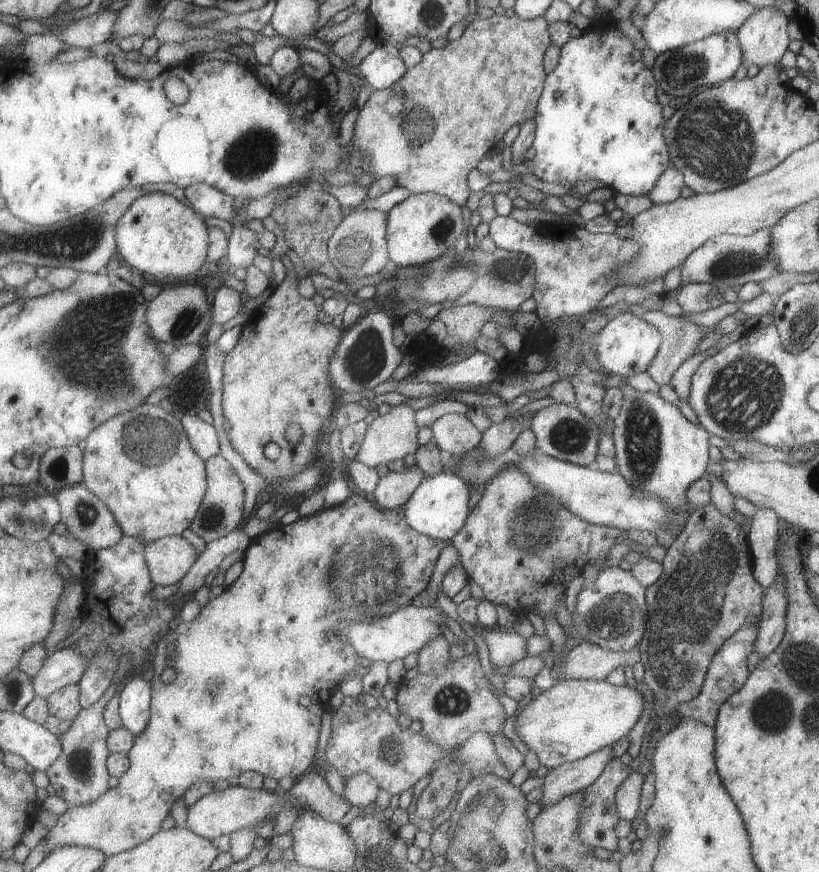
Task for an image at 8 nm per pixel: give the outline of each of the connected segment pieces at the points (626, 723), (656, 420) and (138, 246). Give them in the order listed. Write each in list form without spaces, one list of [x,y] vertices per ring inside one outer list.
[[[572,679],[559,681],[554,687],[543,691],[532,702],[521,705],[517,716],[516,731],[520,739],[534,751],[542,764],[550,770],[554,770],[566,763],[581,761],[589,754],[598,752],[601,748],[613,745],[618,739],[626,737],[633,726],[645,712],[645,707],[650,696],[644,697],[636,688],[627,684],[614,686],[607,681],[585,681],[584,679]]]
[[[622,385],[623,403],[619,415],[612,420],[613,436],[616,453],[616,464],[622,477],[633,488],[640,487],[647,493],[661,498],[671,509],[685,509],[690,505],[686,496],[687,486],[701,476],[707,475],[710,457],[708,450],[712,446],[708,438],[709,432],[700,424],[694,424],[686,419],[678,405],[674,405],[662,398],[660,393],[641,391],[631,385]]]
[[[161,190],[146,194],[126,213],[117,228],[118,249],[126,262],[140,273],[186,278],[204,270],[210,262],[213,241],[210,227],[201,211]]]

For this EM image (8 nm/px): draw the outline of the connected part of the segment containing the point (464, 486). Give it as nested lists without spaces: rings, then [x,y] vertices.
[[[444,472],[428,477],[406,506],[410,524],[422,534],[452,541],[469,524],[470,512],[473,512],[472,488],[464,477],[456,473]]]

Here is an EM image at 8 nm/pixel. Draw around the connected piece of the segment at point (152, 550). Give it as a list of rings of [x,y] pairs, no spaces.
[[[174,535],[148,544],[147,559],[155,584],[180,583],[201,558],[202,551],[188,535]]]

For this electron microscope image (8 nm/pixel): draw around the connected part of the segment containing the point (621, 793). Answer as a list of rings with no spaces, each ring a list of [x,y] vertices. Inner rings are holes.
[[[638,768],[637,771],[631,772],[618,787],[615,805],[621,819],[633,820],[638,814],[644,777]]]

